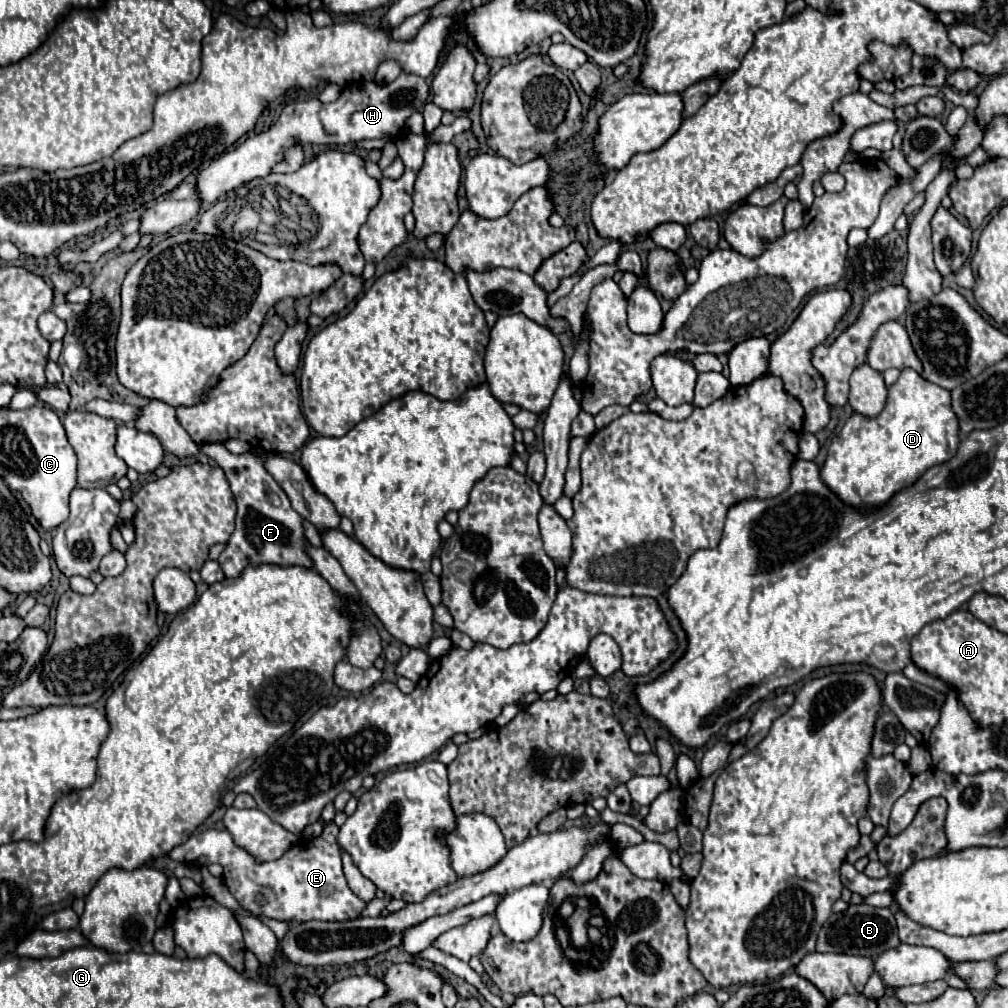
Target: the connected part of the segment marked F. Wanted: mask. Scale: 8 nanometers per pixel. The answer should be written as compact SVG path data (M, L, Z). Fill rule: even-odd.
M201 444L201 452L205 456L209 456L211 460L215 460L221 470L225 472L227 480L229 480L229 488L235 496L237 502L237 516L235 516L235 532L229 538L227 548L221 552L219 556L219 564L223 566L223 572L227 578L235 578L241 574L243 566L247 564L261 564L261 562L269 562L269 564L277 564L277 566L307 566L311 568L311 560L307 558L305 550L303 550L303 542L305 542L305 534L303 534L303 518L291 508L287 494L281 490L281 486L273 480L273 476L265 470L263 460L257 452L245 452L245 454L231 454L223 444Z

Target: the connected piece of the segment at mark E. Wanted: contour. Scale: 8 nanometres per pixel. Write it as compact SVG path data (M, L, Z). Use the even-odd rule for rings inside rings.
M333 822L325 824L321 836L293 844L279 860L255 864L255 860L245 850L239 850L231 842L231 836L225 830L211 828L191 836L181 846L175 846L169 852L169 858L195 866L221 864L225 870L223 872L225 886L237 898L237 902L253 914L263 914L293 924L309 920L343 922L357 918L365 908L365 902L357 898L347 886L341 868L341 848L337 844L337 834L339 828ZM257 896L263 896L265 904L259 904Z

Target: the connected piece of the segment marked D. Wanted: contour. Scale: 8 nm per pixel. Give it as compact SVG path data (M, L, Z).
M903 368L897 382L889 386L889 398L881 414L867 418L853 412L833 438L821 478L843 502L867 510L867 506L887 502L903 486L911 486L931 466L947 462L957 446L959 422L951 408L951 392L927 382L915 370Z

